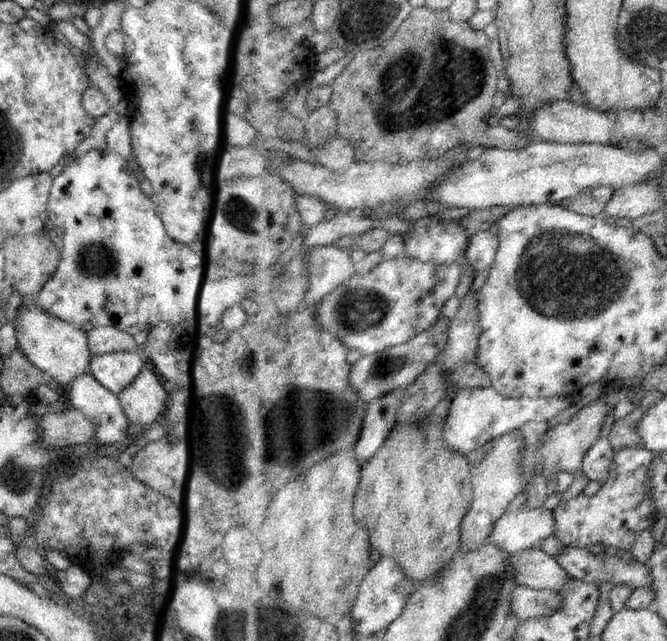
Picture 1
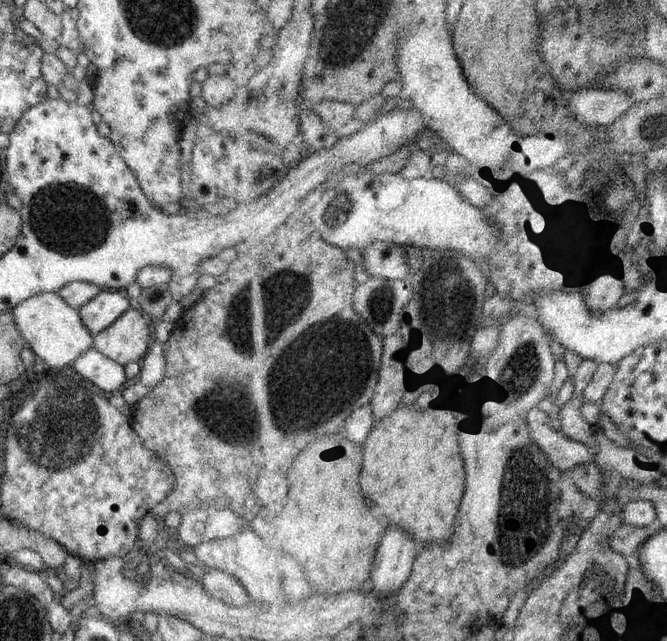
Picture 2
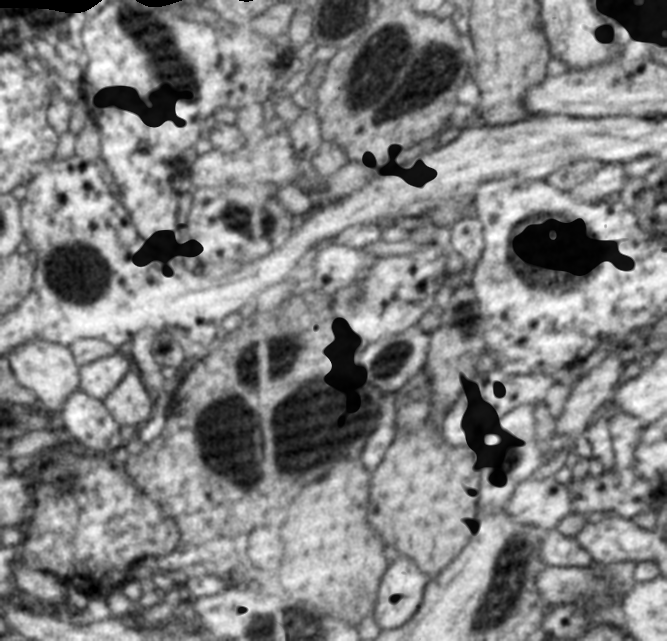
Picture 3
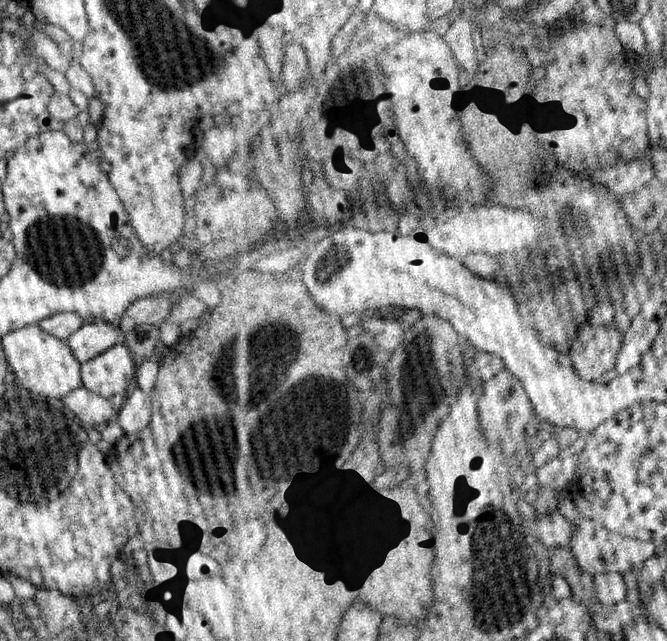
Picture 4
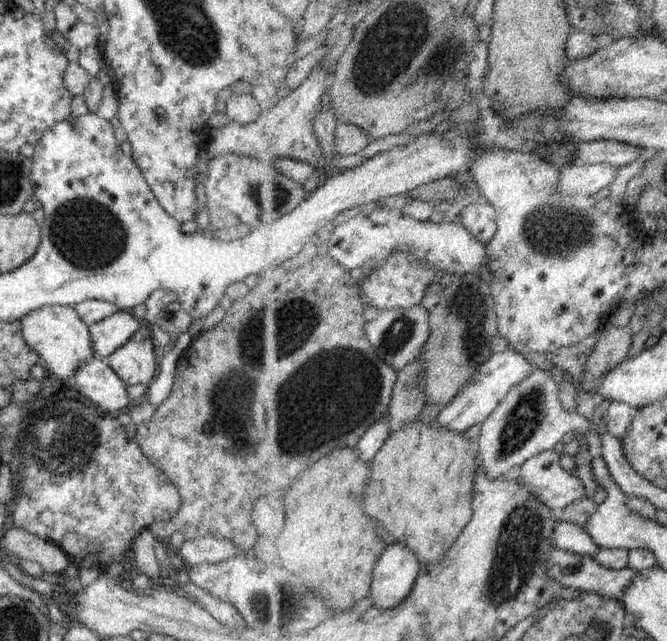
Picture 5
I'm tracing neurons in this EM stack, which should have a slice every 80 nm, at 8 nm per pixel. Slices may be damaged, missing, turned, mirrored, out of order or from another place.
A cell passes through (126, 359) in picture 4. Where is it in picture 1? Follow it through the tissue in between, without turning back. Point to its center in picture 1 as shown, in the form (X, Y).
(143, 402)

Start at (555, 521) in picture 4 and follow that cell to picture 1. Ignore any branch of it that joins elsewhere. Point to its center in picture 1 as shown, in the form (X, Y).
(516, 531)

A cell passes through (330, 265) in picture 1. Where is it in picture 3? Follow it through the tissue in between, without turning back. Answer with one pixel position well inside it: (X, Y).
(336, 267)

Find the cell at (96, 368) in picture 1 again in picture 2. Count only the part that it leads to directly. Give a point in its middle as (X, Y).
(102, 311)

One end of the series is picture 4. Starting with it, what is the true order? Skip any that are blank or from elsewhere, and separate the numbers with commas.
4, 2, 5, 3, 1

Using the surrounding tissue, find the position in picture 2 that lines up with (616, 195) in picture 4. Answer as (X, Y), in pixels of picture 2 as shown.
(617, 120)

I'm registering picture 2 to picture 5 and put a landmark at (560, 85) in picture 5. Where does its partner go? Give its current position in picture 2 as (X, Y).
(532, 44)

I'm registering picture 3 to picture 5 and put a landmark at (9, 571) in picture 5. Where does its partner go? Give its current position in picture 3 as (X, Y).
(12, 611)

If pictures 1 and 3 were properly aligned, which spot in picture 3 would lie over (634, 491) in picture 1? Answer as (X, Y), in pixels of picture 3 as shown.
(638, 459)

